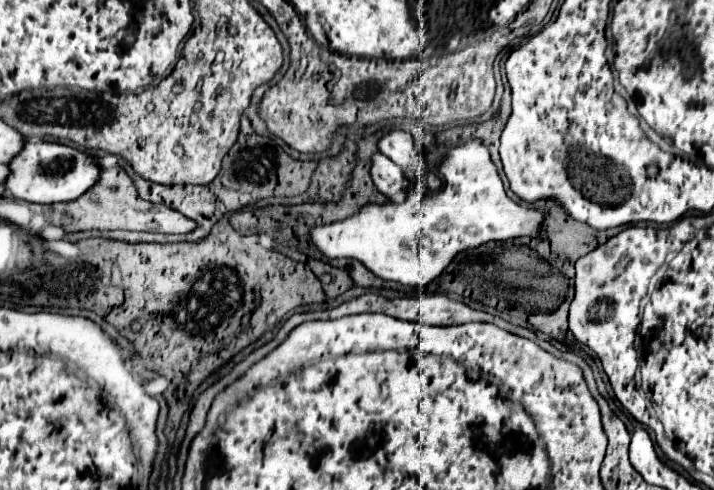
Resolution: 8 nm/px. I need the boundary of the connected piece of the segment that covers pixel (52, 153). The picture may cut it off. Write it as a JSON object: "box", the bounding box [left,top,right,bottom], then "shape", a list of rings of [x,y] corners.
{"box":[4,142,98,204],"shape":[[[26,142],[26,148],[14,156],[8,164],[10,180],[4,184],[4,196],[12,196],[14,200],[38,202],[38,204],[54,204],[54,202],[68,202],[82,196],[96,180],[98,180],[98,166],[80,150],[70,148],[58,142]]]}

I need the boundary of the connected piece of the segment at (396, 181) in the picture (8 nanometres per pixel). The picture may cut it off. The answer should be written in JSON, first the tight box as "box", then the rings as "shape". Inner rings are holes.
{"box":[370,152,406,198],"shape":[[[382,152],[372,154],[372,164],[370,164],[370,176],[376,184],[376,188],[386,196],[386,198],[396,198],[404,186],[406,178],[402,168],[398,168],[390,158],[386,158]]]}

